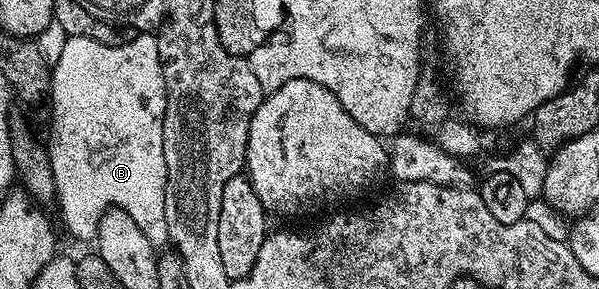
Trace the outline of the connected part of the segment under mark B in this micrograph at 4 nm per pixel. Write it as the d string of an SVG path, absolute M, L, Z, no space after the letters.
M141 31L121 45L104 45L95 39L65 37L57 62L52 62L48 103L53 104L53 142L48 142L49 162L57 188L56 204L61 204L65 225L77 241L92 242L99 219L108 209L122 209L139 223L155 247L169 245L165 188L167 163L163 159L163 115L167 107L165 80L156 36Z

